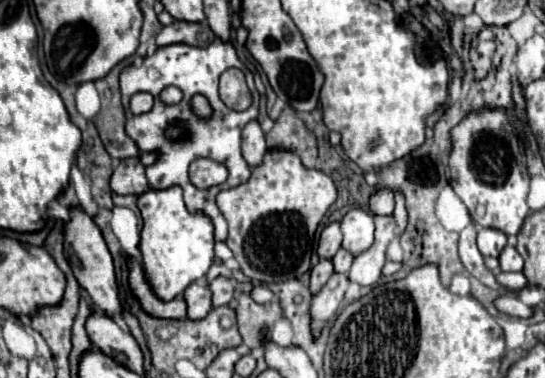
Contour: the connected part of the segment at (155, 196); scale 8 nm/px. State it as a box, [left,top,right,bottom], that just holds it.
[138,187,214,301]

